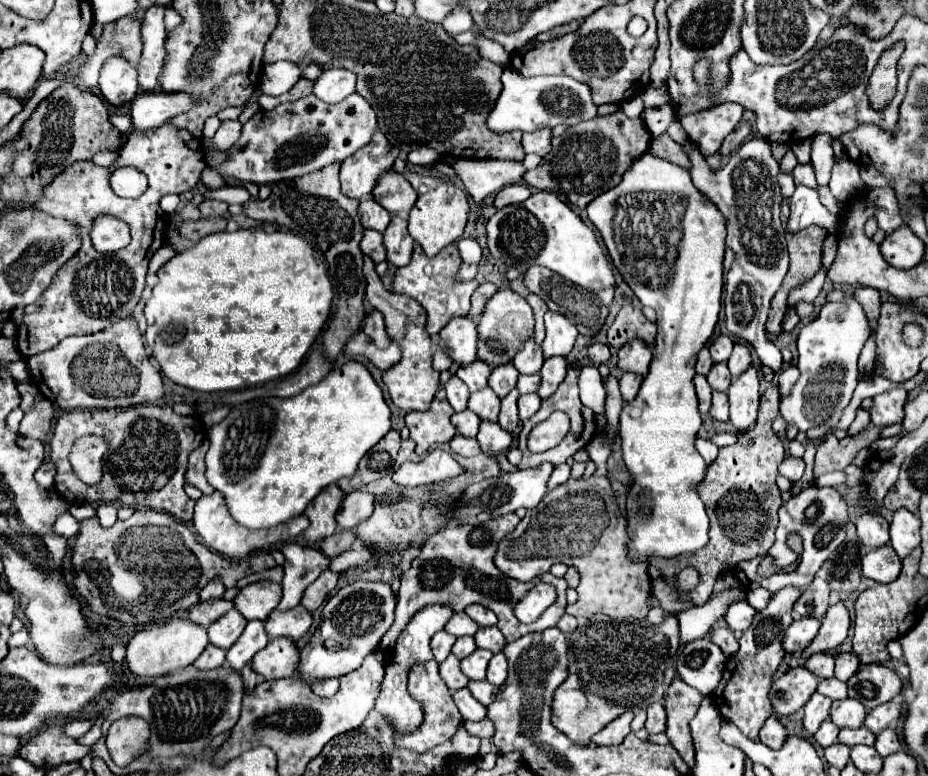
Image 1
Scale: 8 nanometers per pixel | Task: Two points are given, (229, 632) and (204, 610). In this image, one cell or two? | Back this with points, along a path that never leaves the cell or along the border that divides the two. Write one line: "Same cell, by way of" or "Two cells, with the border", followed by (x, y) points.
Two cells, with the border (207, 628), (209, 628), (215, 621), (218, 621), (219, 617), (226, 615), (234, 606)

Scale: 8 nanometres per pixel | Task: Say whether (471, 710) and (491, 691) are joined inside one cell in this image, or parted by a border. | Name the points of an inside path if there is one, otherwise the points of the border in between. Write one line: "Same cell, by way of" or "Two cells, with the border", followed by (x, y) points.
Two cells, with the border (466, 688), (471, 692), (471, 695), (473, 695), (473, 697), (477, 699), (477, 701), (480, 701), (483, 705), (487, 706)

